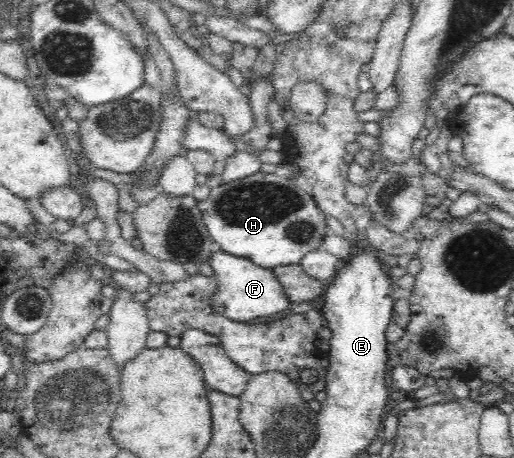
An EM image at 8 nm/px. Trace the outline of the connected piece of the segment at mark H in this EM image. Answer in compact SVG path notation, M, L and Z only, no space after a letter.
M258 172L240 183L219 185L211 190L207 200L198 202L198 207L209 229L209 242L216 241L222 251L271 270L279 265L300 264L307 253L322 249L324 238L331 233L327 227L327 216L317 206L313 196L302 190L295 180L282 179L276 174Z

